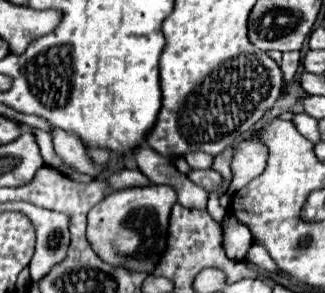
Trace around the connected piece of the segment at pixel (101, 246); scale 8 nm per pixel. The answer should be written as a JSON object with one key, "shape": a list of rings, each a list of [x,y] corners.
{"shape":[[[149,184],[145,188],[111,192],[89,212],[87,240],[91,242],[93,250],[113,266],[125,266],[129,270],[151,270],[165,252],[169,212],[175,202],[177,194],[171,186],[165,184]]]}

